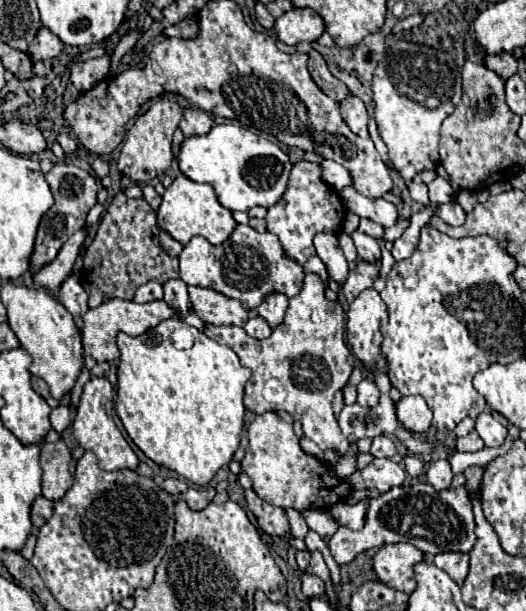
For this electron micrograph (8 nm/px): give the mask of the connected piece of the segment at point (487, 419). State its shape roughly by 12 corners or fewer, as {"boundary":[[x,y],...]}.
{"boundary":[[487,409],[475,419],[475,431],[485,443],[503,443],[507,427]]}

